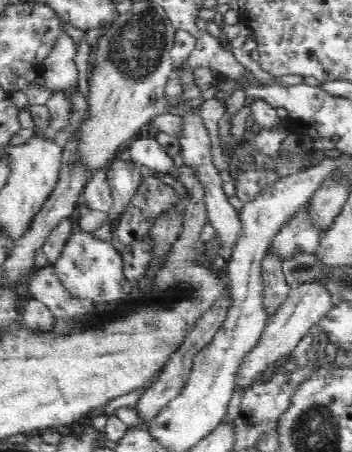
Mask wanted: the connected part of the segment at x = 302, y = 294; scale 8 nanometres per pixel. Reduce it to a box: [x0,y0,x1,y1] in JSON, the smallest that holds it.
[234,277,332,391]

